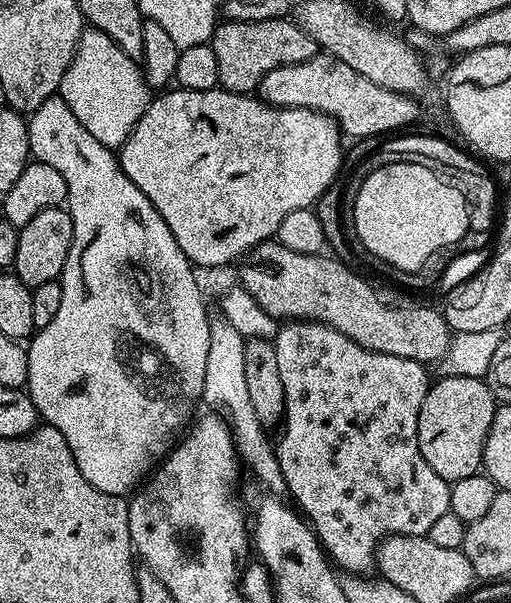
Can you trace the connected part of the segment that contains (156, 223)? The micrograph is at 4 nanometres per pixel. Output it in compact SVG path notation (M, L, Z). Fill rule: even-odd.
M58 94L46 98L46 102L38 106L38 110L30 113L26 123L31 159L37 164L54 166L54 170L58 170L58 174L66 178L66 190L68 191L66 207L74 222L74 238L70 242L70 254L66 258L64 275L59 279L60 289L62 289L62 306L58 306L58 314L54 314L54 322L50 322L50 326L39 329L26 344L28 349L26 391L28 397L34 402L37 417L44 424L54 426L54 430L58 430L58 434L66 438L66 446L70 446L74 454L74 462L78 462L78 470L82 470L82 478L86 478L90 486L106 494L127 497L172 451L173 441L185 431L186 425L193 419L192 407L196 403L198 405L201 403L206 378L206 357L210 351L212 320L210 315L208 316L207 306L204 305L200 284L196 281L195 274L192 273L195 272L194 265L186 258L186 254L182 254L170 226L166 226L154 202L150 202L150 198L146 198L146 194L142 194L142 190L138 190L138 186L134 186L134 182L126 178L117 153L111 148L102 146L102 142L98 142L98 138L94 138L94 134L90 134L86 126L82 126L82 122L78 122L78 117L74 115L74 110L70 110L70 106L66 106L66 102Z

